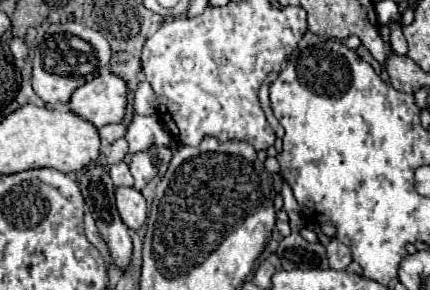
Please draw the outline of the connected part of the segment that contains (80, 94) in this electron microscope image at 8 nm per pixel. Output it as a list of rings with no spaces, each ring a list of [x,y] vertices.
[[[85,83],[73,91],[69,109],[95,127],[103,127],[109,123],[121,123],[125,115],[125,99],[125,83]]]

